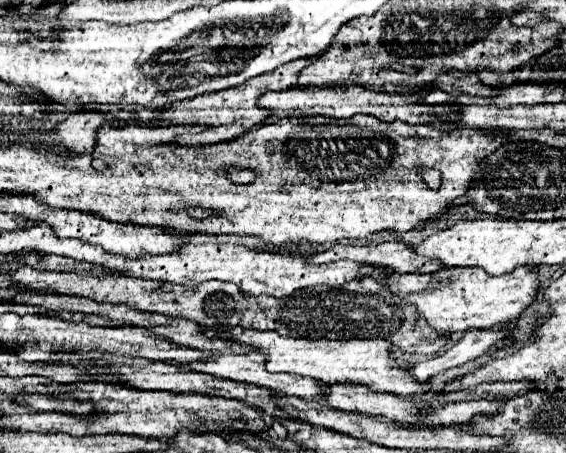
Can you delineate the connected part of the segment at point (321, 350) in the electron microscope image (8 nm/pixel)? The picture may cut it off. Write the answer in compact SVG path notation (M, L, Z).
M230 328L224 330L224 338L236 340L240 344L248 344L266 356L266 368L270 372L288 372L300 376L312 376L324 384L334 382L354 382L366 384L376 392L392 392L404 396L422 396L430 390L428 384L418 384L414 376L408 372L408 364L398 364L390 356L390 342L382 338L368 340L306 340L306 338L290 338L280 336L278 332L260 332L260 330L244 330Z

